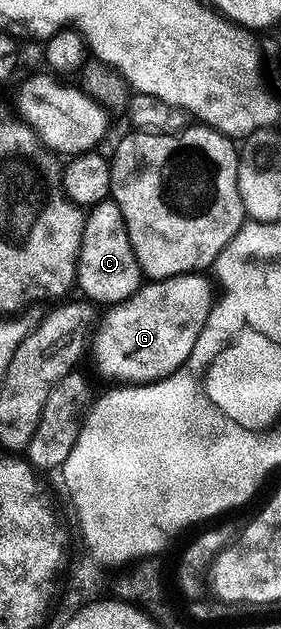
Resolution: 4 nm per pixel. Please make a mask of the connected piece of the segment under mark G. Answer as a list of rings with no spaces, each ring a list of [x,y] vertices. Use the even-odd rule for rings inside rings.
[[[185,273],[163,281],[147,280],[127,301],[113,306],[100,333],[92,339],[92,353],[94,349],[105,375],[114,383],[156,383],[181,367],[192,355],[192,347],[196,347],[196,339],[200,339],[200,331],[204,331],[216,302],[216,289],[214,293],[211,278],[207,277],[202,273]]]

